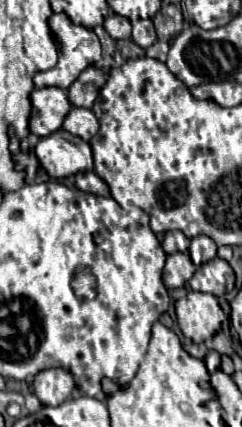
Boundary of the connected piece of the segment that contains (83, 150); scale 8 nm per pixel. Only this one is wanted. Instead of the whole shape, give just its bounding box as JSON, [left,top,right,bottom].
[34,129,94,177]

